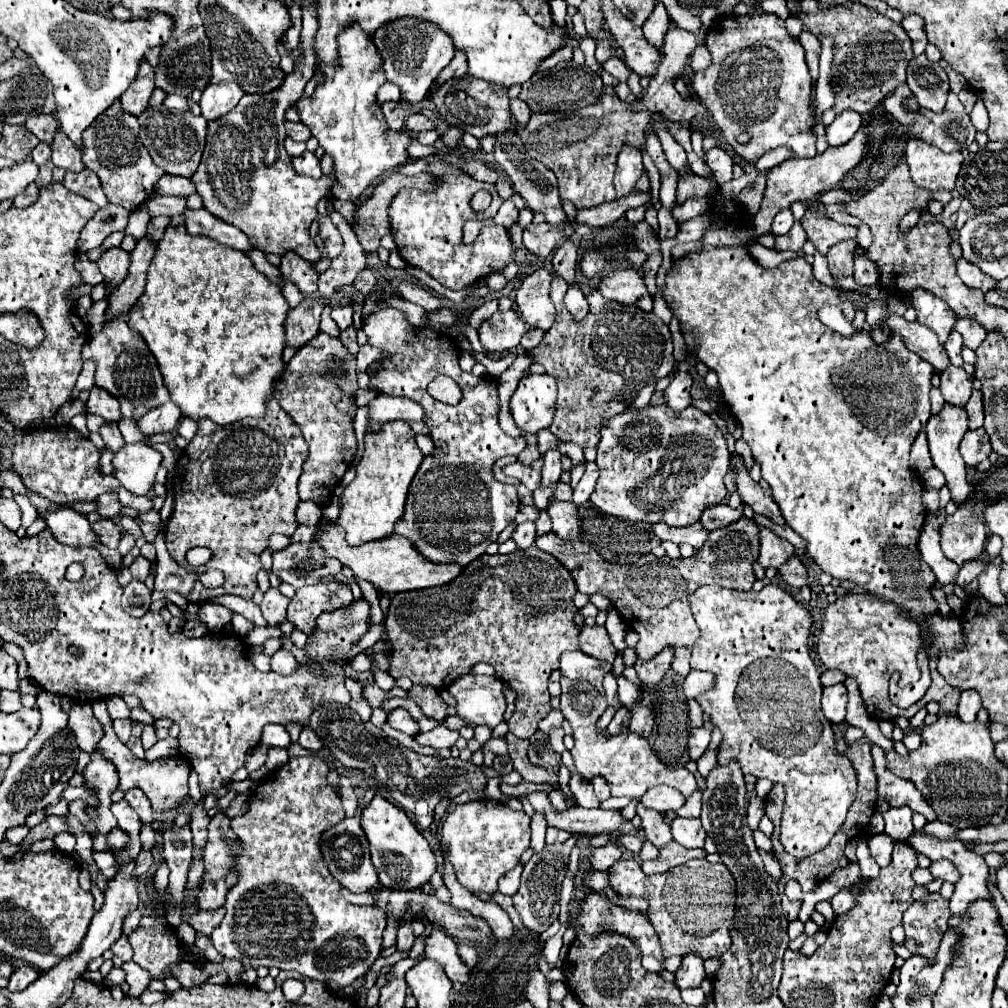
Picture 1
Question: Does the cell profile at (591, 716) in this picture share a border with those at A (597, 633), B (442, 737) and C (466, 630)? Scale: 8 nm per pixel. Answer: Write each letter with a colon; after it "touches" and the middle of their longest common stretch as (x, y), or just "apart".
A: touches (594, 657)
B: apart
C: touches (563, 653)

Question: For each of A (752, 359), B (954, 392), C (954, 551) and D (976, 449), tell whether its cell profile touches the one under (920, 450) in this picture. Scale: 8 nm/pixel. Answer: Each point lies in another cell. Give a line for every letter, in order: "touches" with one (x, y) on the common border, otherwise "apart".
A: touches (910, 451)
B: apart
C: apart
D: apart

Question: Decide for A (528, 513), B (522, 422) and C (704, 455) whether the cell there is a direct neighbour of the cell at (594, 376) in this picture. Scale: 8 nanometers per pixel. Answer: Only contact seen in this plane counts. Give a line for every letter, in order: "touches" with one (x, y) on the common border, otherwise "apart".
A: apart
B: touches (556, 397)
C: touches (608, 418)

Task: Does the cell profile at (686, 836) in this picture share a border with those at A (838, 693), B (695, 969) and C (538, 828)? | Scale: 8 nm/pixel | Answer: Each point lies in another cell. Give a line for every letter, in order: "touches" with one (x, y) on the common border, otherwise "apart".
A: apart
B: apart
C: apart

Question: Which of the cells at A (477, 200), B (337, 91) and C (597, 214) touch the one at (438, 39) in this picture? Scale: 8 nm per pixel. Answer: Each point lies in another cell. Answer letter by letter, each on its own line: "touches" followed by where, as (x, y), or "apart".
A: apart
B: touches (380, 57)
C: apart

